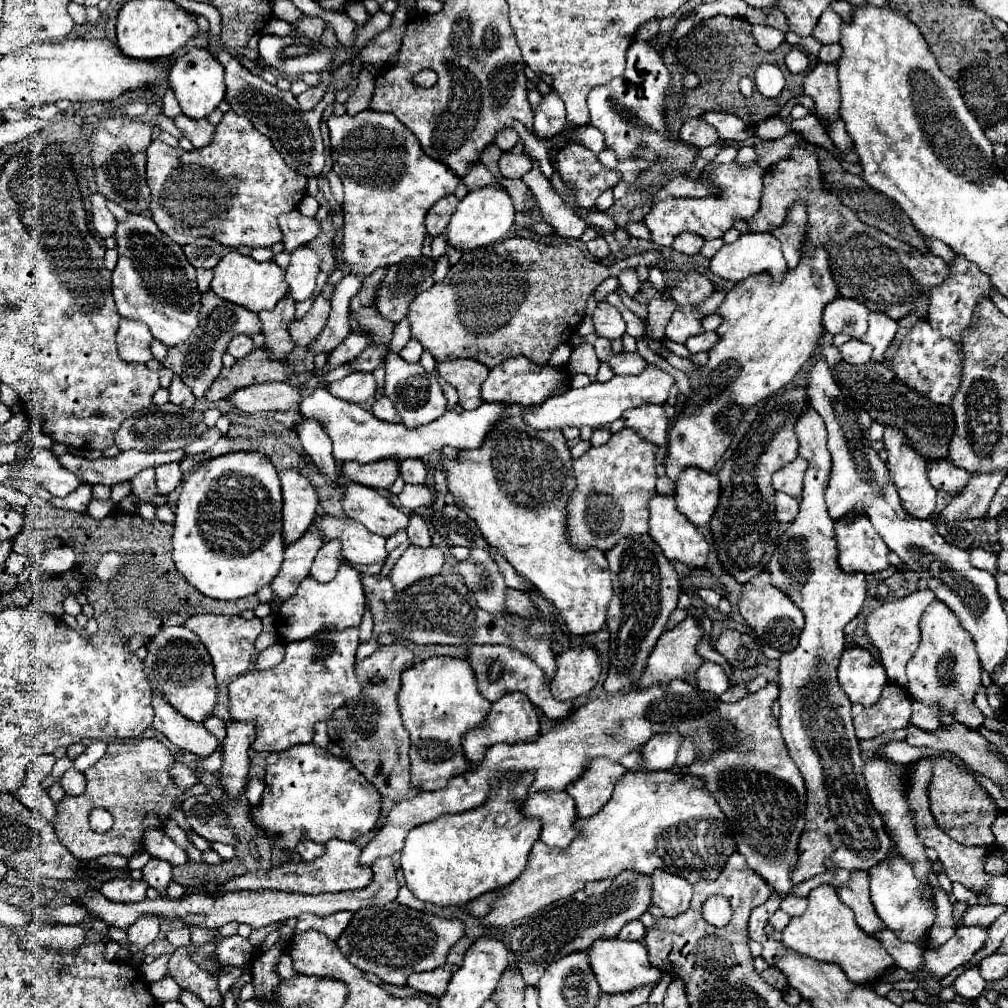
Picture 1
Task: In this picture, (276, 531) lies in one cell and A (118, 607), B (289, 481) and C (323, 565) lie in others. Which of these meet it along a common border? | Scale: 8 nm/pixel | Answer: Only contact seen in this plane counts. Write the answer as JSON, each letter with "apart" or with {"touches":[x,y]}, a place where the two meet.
{"A":{"touches":[193,585]},"B":{"touches":[281,508]},"C":"apart"}

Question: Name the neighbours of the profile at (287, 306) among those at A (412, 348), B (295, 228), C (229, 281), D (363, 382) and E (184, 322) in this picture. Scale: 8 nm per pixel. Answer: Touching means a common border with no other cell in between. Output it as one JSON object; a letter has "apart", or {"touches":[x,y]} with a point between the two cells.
{"A":"apart","B":"apart","C":{"touches":[275,305]},"D":"apart","E":"apart"}

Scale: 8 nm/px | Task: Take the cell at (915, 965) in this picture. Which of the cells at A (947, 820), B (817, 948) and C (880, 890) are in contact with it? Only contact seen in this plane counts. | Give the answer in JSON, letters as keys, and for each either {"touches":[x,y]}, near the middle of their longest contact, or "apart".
{"A":"apart","B":{"touches":[885,949]},"C":{"touches":[898,937]}}

